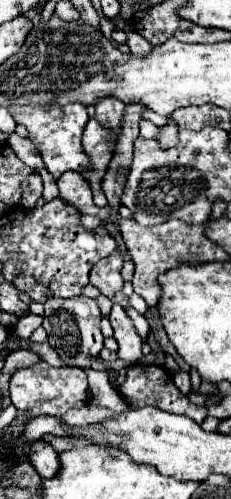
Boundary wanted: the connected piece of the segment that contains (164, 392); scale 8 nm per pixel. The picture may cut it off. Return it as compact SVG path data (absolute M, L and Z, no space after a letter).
M132 365L118 391L132 407L156 405L168 413L188 415L196 423L208 415L204 405L192 405L186 395L180 395L173 380L168 379L168 371L158 365Z

